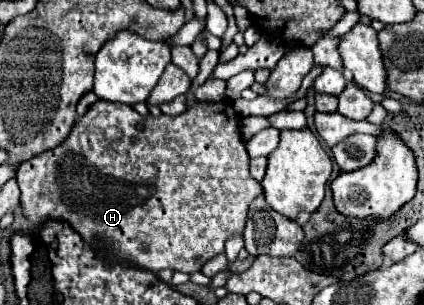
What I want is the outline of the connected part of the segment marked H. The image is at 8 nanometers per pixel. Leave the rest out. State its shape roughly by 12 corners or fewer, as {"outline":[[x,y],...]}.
{"outline":[[232,99],[96,101],[16,173],[34,227],[196,273],[246,223]]}

